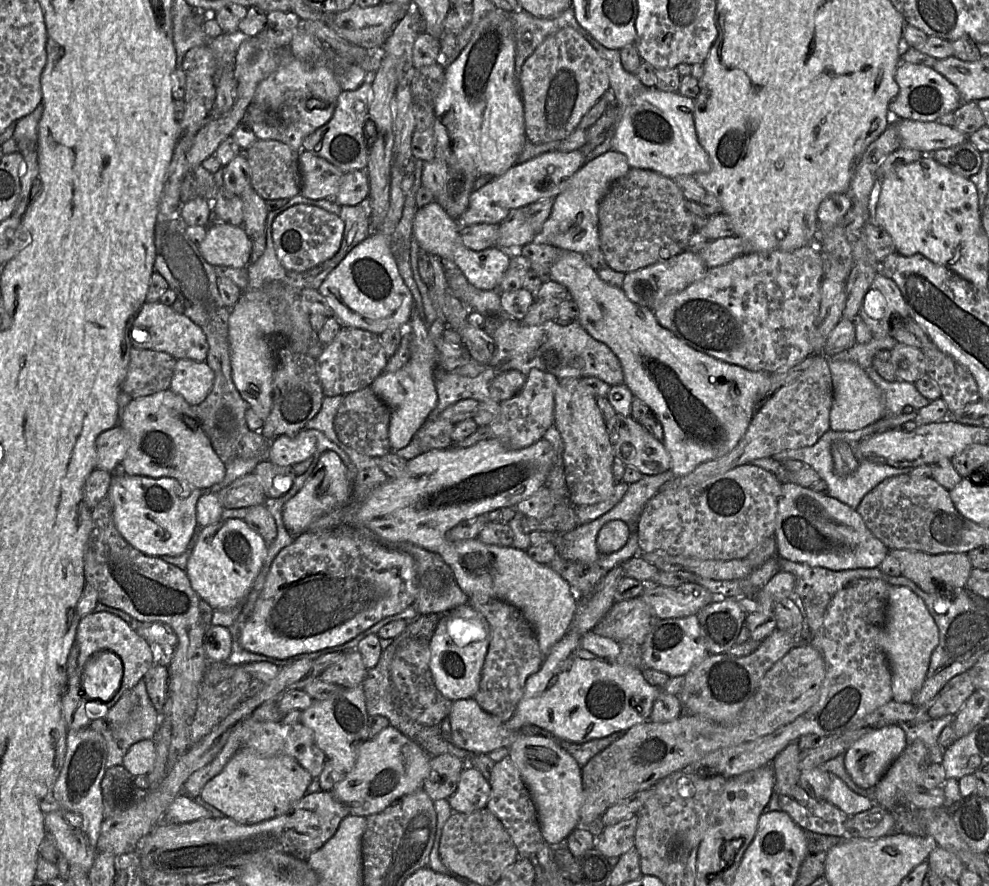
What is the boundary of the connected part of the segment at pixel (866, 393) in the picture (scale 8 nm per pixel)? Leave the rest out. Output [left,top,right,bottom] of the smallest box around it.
[829,359,884,430]

